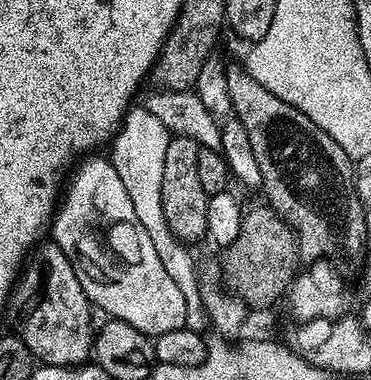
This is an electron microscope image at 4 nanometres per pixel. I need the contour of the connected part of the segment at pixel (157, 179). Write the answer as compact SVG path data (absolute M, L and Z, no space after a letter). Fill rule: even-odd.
M131 107L126 110L126 118L112 138L108 159L116 167L116 175L120 175L124 188L128 190L128 199L132 199L132 211L136 211L136 219L140 223L140 227L144 227L144 231L148 231L148 235L152 235L152 244L156 247L156 255L160 255L160 263L164 263L164 271L168 271L168 276L176 282L176 287L180 287L180 292L184 294L185 328L202 333L207 328L208 318L204 299L200 295L199 266L196 261L194 265L193 255L186 250L189 249L187 244L180 240L175 233L171 233L162 202L164 155L168 155L168 143L171 136L164 127L164 123L160 123L160 119L156 119L156 115L152 115L152 111L148 111L144 107L138 107L138 109Z

